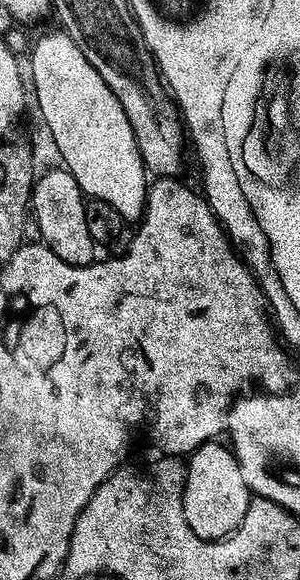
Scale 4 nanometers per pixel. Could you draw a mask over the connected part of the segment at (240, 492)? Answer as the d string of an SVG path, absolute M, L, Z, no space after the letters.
M208 441L191 454L185 471L183 511L191 531L204 541L225 541L239 529L254 496L228 444Z

